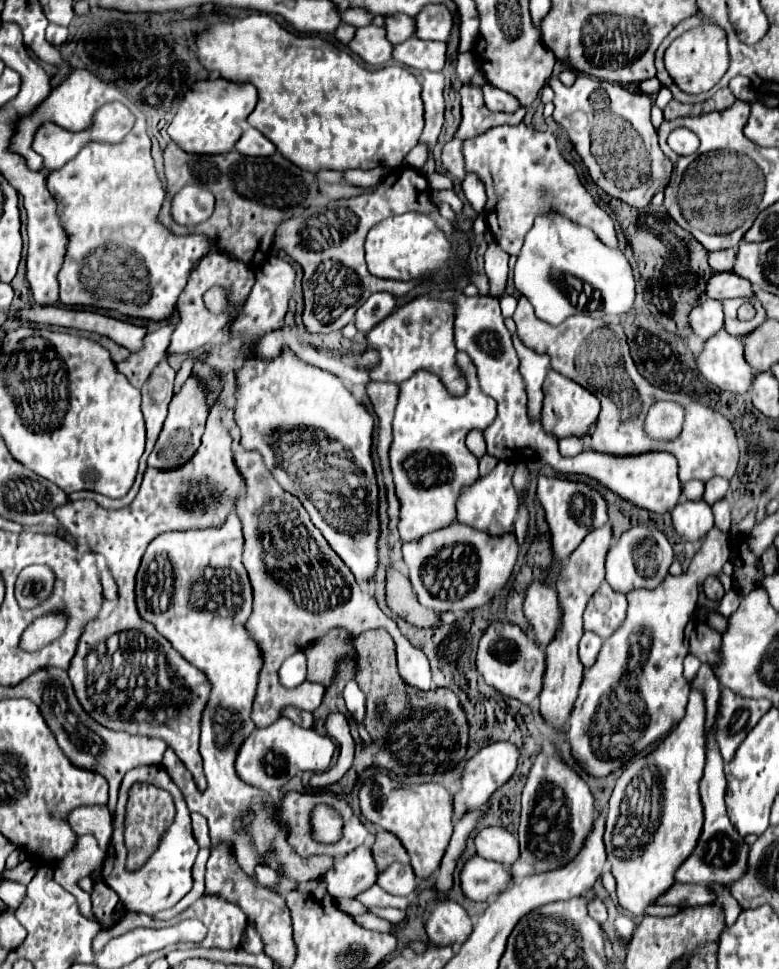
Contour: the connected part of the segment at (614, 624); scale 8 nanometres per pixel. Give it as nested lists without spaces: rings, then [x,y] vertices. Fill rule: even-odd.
[[[603,583],[601,589],[591,597],[583,615],[583,623],[587,631],[593,631],[599,637],[607,639],[621,627],[625,613],[627,613],[627,597],[615,593],[607,583]]]

